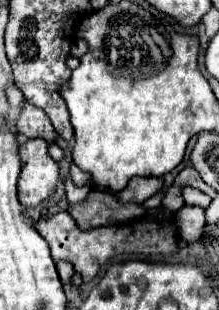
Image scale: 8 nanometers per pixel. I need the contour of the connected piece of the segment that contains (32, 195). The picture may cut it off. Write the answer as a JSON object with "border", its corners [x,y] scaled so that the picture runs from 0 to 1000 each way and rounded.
{"border":[[[187,445],[114,452],[96,465],[96,581],[87,581],[87,645],[114,671],[178,665],[251,626],[269,535],[215,490],[224,465]]]}

